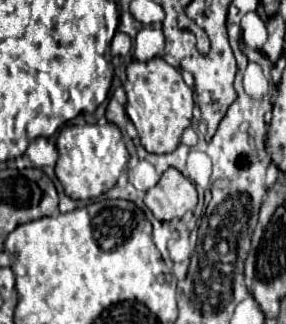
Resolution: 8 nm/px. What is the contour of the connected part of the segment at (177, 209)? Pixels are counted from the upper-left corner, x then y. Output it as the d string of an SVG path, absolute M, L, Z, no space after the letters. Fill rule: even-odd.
M170 167L160 181L148 189L144 203L158 221L170 221L192 211L198 203L198 193L188 177Z

